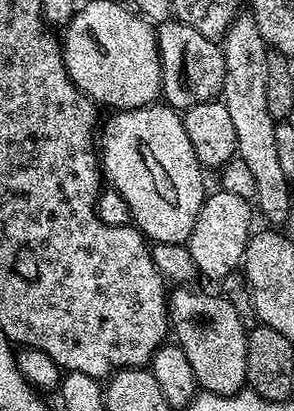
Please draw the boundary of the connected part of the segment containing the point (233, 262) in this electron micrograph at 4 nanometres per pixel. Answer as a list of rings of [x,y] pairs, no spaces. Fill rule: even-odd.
[[[223,190],[215,191],[205,195],[202,210],[198,210],[198,218],[194,218],[194,230],[190,230],[187,242],[197,273],[201,277],[209,276],[212,282],[220,281],[223,276],[237,271],[243,265],[248,238],[254,231],[254,208],[249,200]]]

